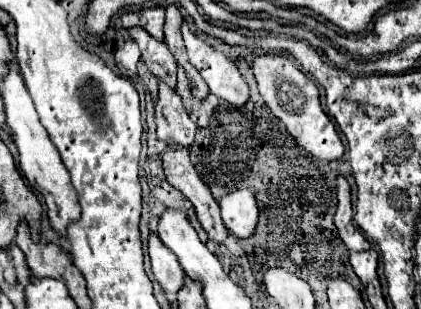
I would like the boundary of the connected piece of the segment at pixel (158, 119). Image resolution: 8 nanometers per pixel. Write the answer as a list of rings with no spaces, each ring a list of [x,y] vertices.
[[[159,81],[159,101],[155,105],[155,125],[157,139],[165,147],[191,147],[195,141],[197,125],[189,119],[183,109],[181,97],[177,91],[169,89],[163,81]]]

